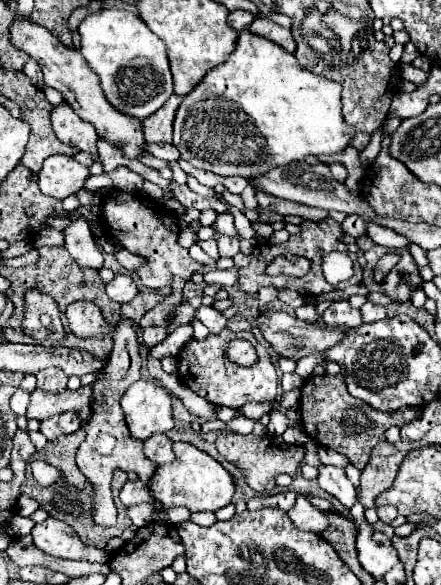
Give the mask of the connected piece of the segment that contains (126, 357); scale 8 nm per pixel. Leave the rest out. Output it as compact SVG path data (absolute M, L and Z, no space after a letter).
M120 320L118 326L114 328L114 336L116 336L114 350L108 358L106 370L100 374L102 378L98 378L90 386L80 386L78 390L64 390L64 394L48 394L44 390L34 390L28 404L28 418L46 420L54 414L76 412L78 418L82 420L82 428L86 430L86 440L81 443L77 451L76 463L94 488L92 504L94 504L94 522L98 526L112 526L112 522L116 522L116 506L110 494L110 480L115 469L135 472L146 485L156 470L156 464L144 456L142 442L136 442L136 438L130 436L130 430L124 422L124 412L120 408L120 398L124 390L132 382L140 380L142 358L140 358L140 344L134 322Z

